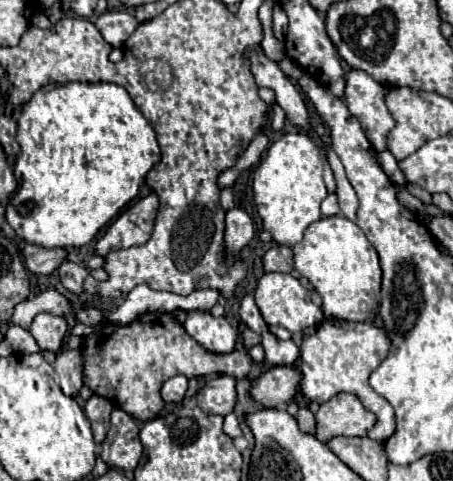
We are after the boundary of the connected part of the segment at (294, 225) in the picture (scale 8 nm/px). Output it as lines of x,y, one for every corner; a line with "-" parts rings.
290,132
276,140
268,154
254,170
254,202
264,228
278,244
294,246
302,240
304,230
322,218
320,202
326,198
326,186
322,178
324,160
320,148
306,132

